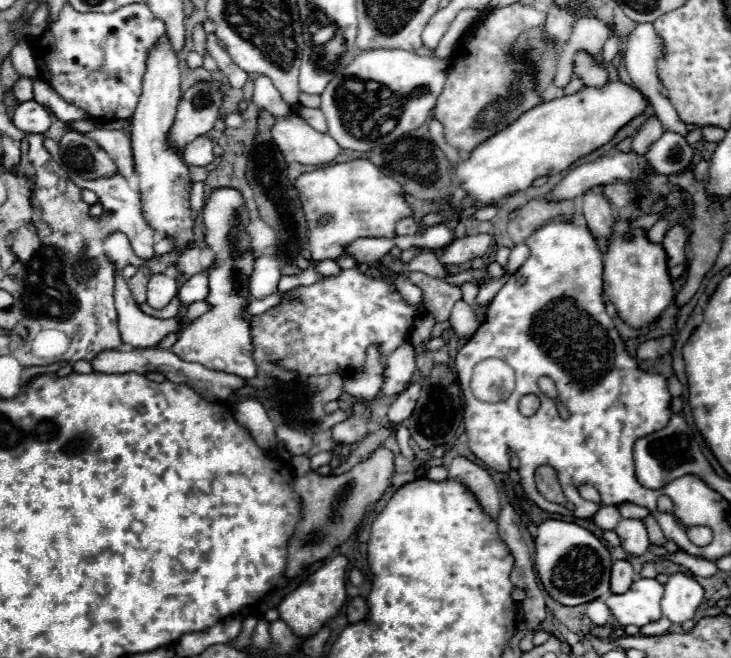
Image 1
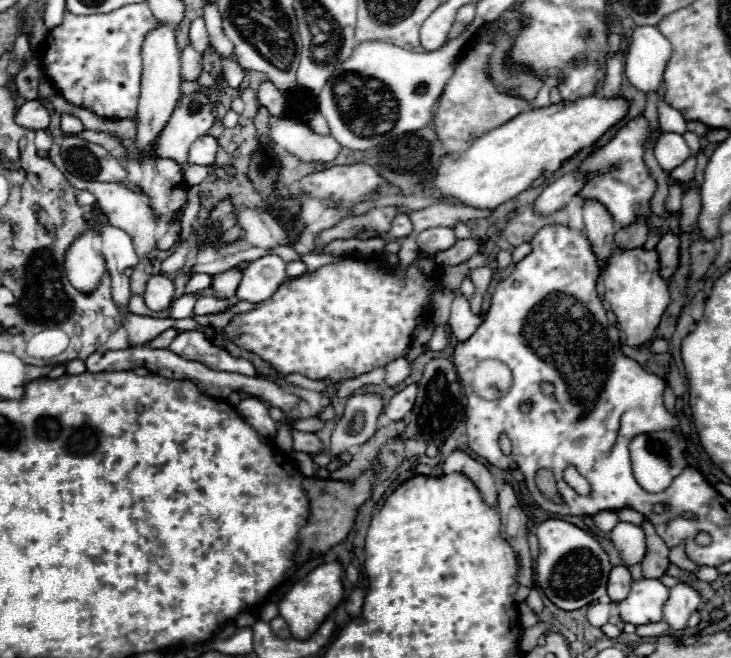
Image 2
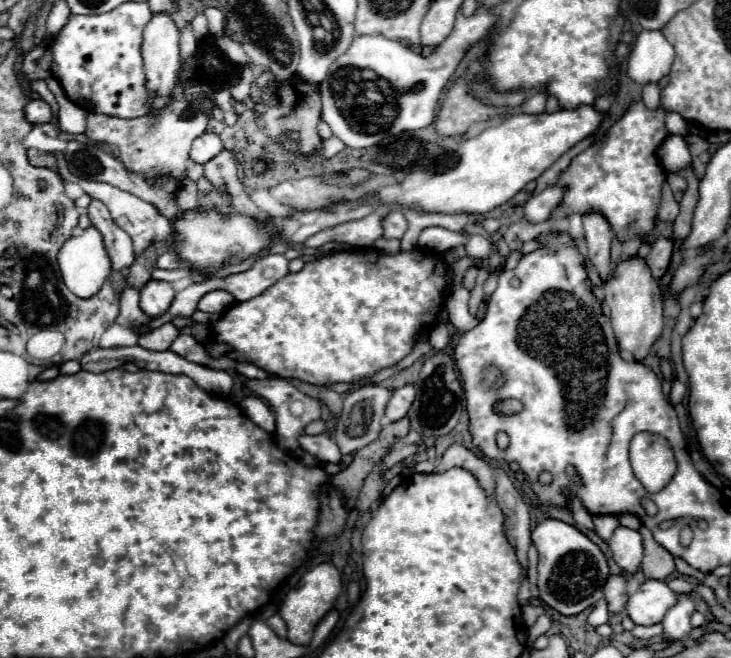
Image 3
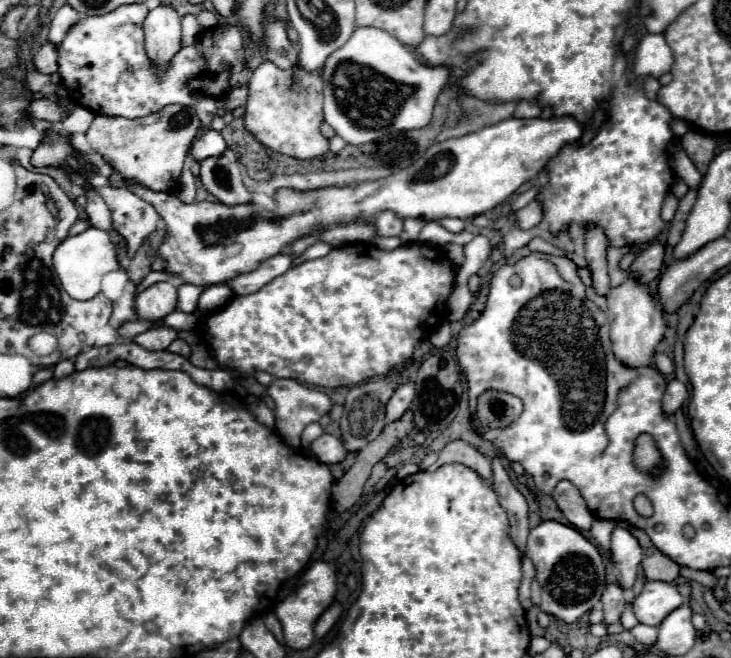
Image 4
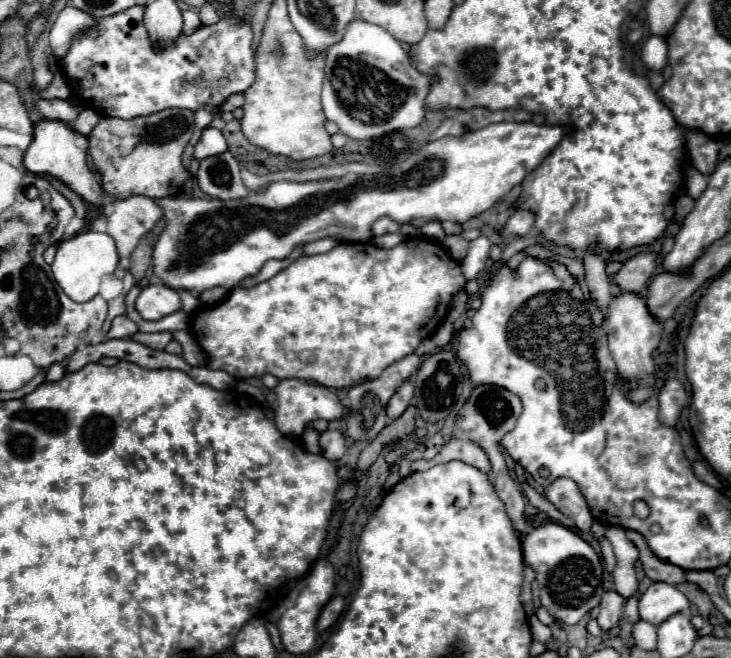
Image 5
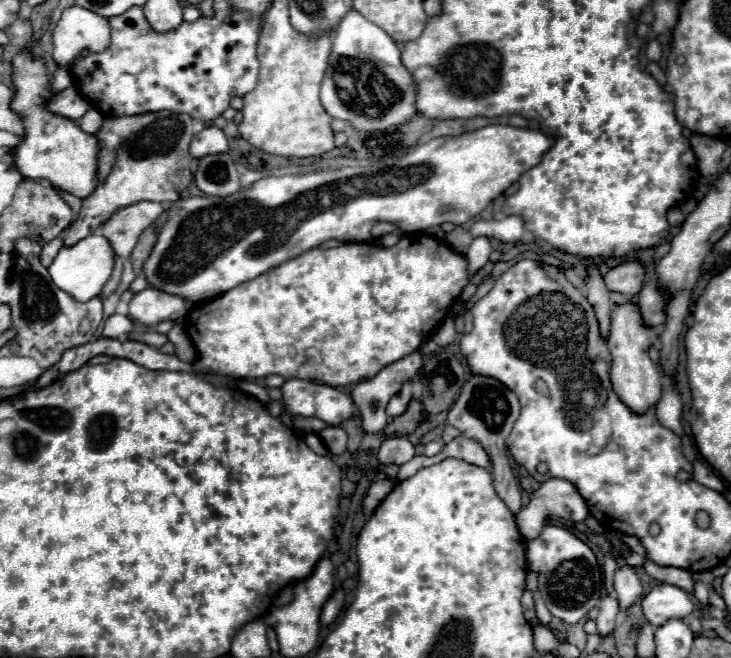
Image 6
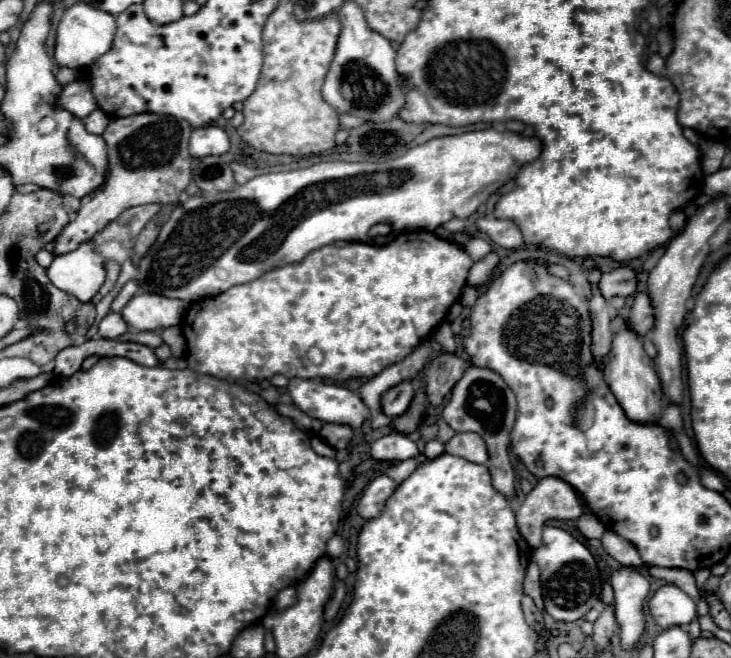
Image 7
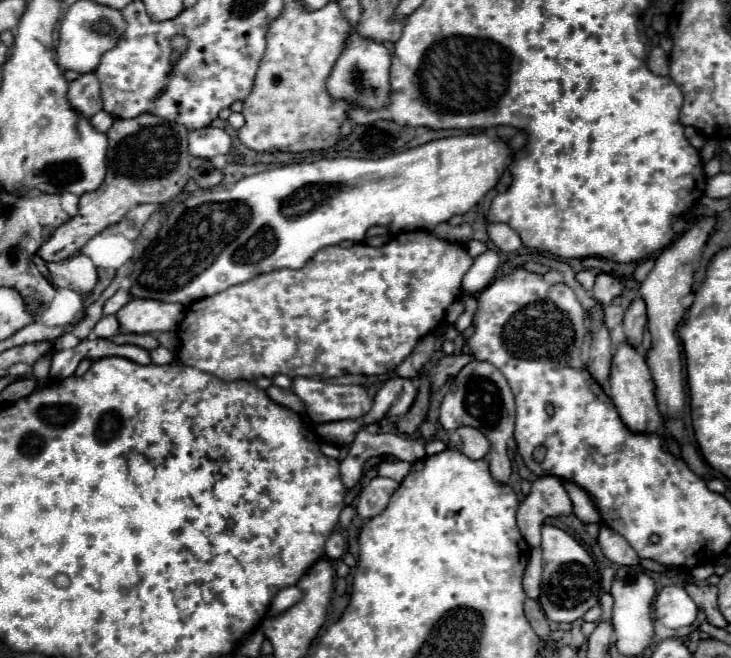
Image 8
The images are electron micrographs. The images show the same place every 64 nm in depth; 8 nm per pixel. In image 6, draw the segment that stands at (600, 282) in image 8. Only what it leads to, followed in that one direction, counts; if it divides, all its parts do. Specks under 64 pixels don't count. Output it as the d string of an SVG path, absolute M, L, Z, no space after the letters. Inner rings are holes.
M628 260L628 262L618 264L616 268L612 268L604 276L604 282L606 282L608 290L634 296L634 294L640 292L642 284L644 284L644 278L646 278L644 264L638 262L638 260Z

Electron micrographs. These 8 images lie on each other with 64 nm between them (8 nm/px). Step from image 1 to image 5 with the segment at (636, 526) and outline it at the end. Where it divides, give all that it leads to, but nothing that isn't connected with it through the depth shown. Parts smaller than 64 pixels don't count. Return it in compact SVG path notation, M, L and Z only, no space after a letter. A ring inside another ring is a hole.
M610 526L606 530L608 540L614 546L616 554L616 568L614 568L614 584L616 592L620 592L624 598L632 596L638 590L638 580L635 570L638 560L638 550L632 546L632 542L626 538L626 530L622 526Z

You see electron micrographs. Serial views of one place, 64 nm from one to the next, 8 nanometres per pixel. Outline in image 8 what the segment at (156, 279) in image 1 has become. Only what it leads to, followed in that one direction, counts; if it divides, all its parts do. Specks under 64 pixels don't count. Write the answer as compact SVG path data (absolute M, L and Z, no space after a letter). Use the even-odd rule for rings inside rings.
M134 298L118 310L122 332L154 334L176 330L184 318L184 306L176 302L152 302L148 298Z

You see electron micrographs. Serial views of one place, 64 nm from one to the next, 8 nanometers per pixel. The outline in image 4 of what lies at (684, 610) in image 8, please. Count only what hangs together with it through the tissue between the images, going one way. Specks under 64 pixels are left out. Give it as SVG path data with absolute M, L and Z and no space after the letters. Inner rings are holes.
M646 582L642 592L634 598L632 608L640 624L658 626L674 608L682 606L682 598L674 584L668 582Z

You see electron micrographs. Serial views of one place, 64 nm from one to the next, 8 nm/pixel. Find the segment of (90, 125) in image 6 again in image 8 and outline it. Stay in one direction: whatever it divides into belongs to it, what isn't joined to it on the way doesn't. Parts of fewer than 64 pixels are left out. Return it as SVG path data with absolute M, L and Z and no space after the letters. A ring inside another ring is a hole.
M100 110L100 112L96 112L96 114L90 118L90 122L92 122L92 126L94 126L96 130L100 130L100 132L106 132L106 130L112 126L114 118L112 118L108 112Z

